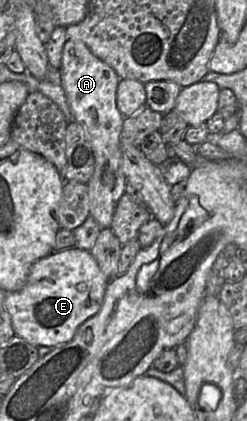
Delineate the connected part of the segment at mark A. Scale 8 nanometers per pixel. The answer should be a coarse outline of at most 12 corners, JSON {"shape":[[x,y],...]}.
{"shape":[[82,41],[60,74],[94,151],[90,216],[105,229],[126,193],[120,77]]}

